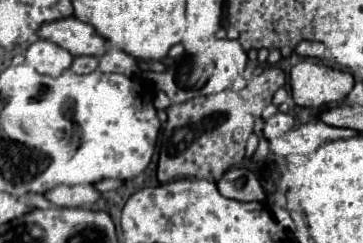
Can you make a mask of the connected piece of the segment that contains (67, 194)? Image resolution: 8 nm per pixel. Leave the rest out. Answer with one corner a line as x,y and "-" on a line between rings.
59,185
59,187
51,189
49,193
45,193
45,199
49,199
53,205
59,205
59,207
93,205
99,197
101,197
101,193
91,185
75,185
75,187

